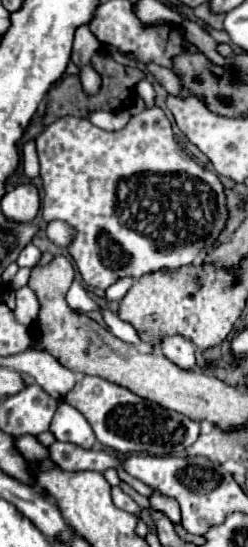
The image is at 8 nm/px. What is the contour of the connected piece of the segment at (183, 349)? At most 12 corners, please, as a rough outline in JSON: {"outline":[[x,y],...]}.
{"outline":[[165,338],[161,352],[181,370],[195,370],[195,346]]}

